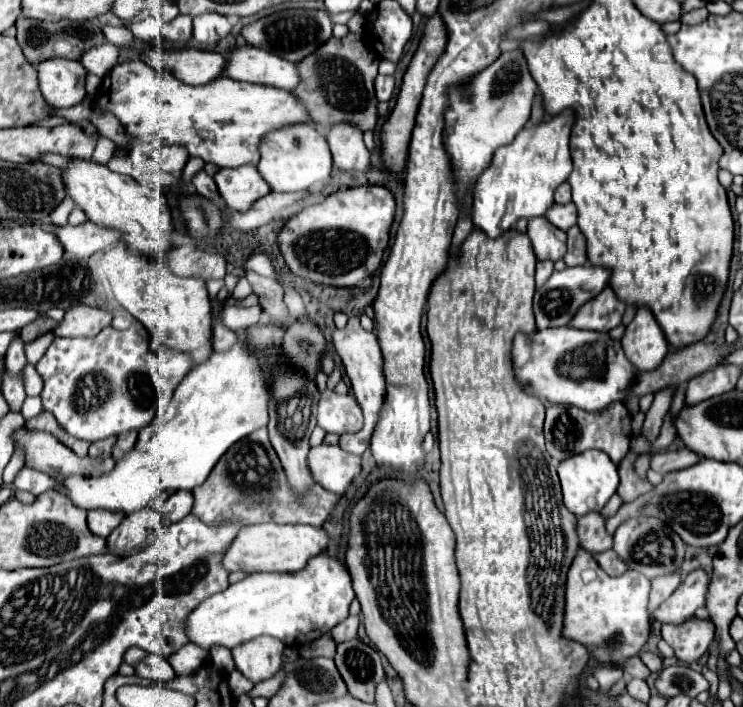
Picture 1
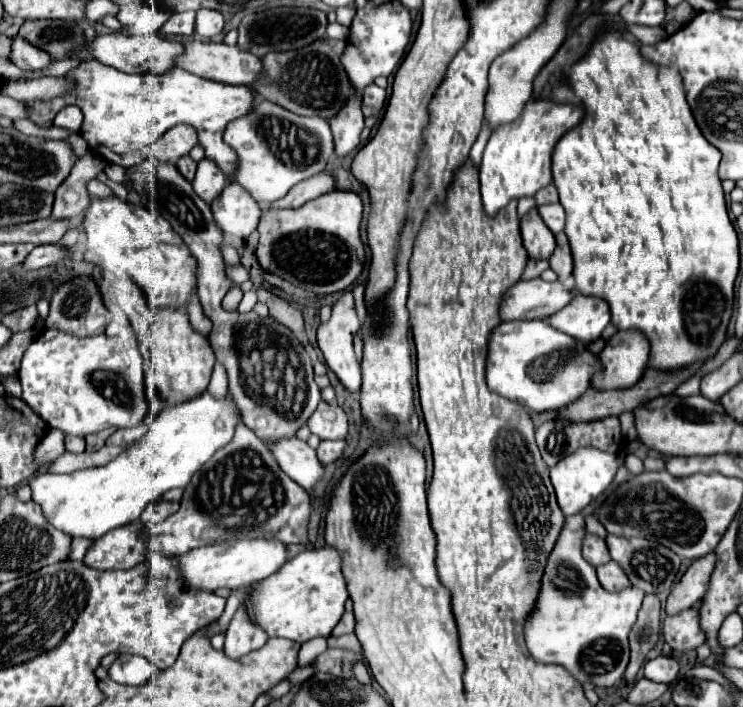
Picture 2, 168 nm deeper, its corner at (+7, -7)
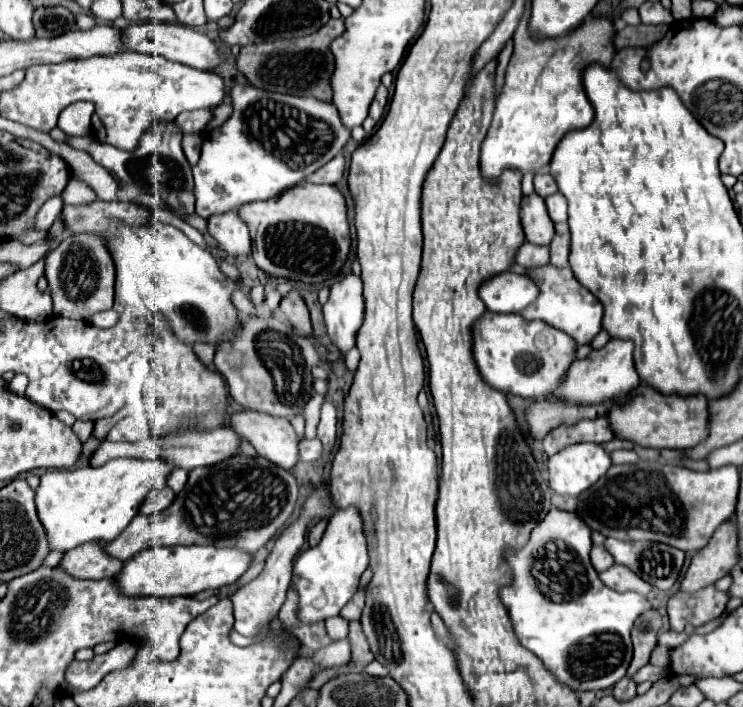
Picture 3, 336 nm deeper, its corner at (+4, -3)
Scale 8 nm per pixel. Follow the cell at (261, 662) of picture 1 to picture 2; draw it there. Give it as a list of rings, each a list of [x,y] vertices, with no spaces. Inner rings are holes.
[[[237,610],[237,614],[233,616],[227,632],[225,632],[225,654],[231,660],[239,660],[241,656],[247,656],[249,652],[265,646],[269,638],[265,638],[265,632],[253,624],[249,624],[249,620],[245,618],[243,612]]]

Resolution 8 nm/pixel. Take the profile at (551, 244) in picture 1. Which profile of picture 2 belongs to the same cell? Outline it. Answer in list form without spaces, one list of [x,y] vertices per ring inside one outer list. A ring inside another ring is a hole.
[[[531,210],[521,218],[521,236],[523,246],[533,260],[549,260],[555,250],[555,236],[553,232],[541,222],[537,210]]]

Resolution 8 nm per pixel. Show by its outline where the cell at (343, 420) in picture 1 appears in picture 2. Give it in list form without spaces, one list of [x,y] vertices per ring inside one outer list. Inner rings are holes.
[[[321,402],[309,418],[309,430],[321,440],[343,440],[349,432],[347,414],[339,404]]]

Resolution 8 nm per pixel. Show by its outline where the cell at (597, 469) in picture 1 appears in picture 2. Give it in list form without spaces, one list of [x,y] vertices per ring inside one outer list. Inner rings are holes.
[[[579,448],[577,452],[573,452],[573,456],[565,456],[565,460],[561,460],[561,464],[553,466],[551,468],[551,482],[553,482],[557,502],[563,510],[563,514],[575,516],[585,506],[589,506],[611,484],[621,462],[623,462],[621,454],[613,456],[613,454],[601,452],[597,448]]]

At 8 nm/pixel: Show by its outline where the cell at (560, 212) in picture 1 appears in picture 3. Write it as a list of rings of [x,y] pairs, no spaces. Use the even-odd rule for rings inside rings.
[[[556,192],[552,196],[546,198],[546,206],[548,206],[548,214],[554,222],[560,222],[560,220],[566,220],[566,210],[568,210],[568,204],[566,204],[566,198]]]

